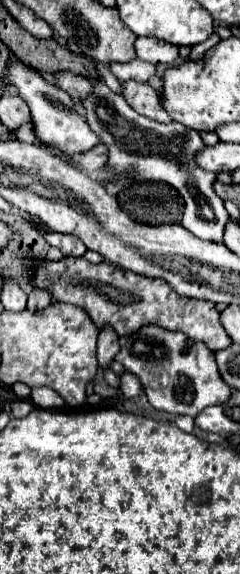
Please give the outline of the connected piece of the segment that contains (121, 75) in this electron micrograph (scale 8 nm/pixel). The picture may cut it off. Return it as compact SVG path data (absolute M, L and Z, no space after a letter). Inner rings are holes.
M139 58L131 60L131 62L111 62L109 64L109 70L113 72L113 76L121 82L125 80L137 80L137 82L147 82L153 74L155 74L155 66L153 64L147 64Z

